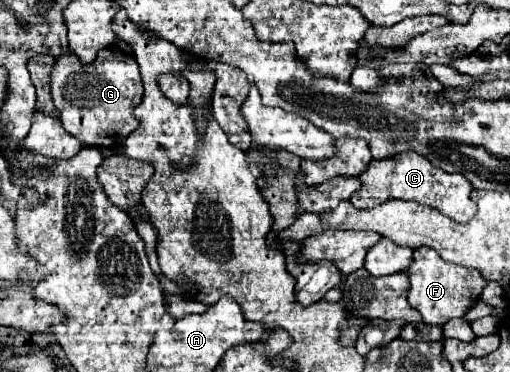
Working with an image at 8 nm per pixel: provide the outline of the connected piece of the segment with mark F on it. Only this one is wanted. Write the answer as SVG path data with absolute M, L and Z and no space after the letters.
M426 246L414 250L414 260L406 272L412 284L408 292L408 302L422 314L422 322L426 324L442 326L450 318L464 318L464 314L476 306L482 288L486 286L486 280L482 280L482 274L478 270L444 262L438 252Z

